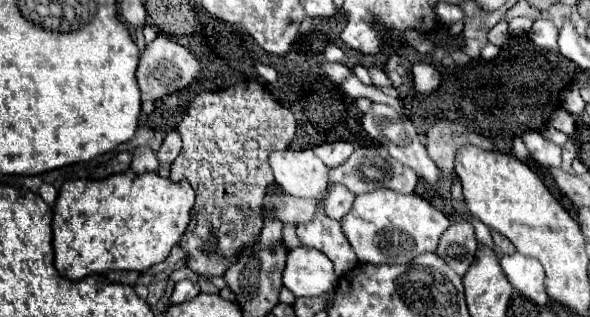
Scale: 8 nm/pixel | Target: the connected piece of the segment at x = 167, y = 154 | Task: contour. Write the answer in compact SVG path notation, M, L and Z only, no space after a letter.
M170 130L168 134L166 134L166 138L164 138L164 142L162 142L162 146L160 146L160 150L158 150L158 160L164 164L164 162L174 162L176 160L176 156L180 154L180 150L182 150L182 140L180 140L180 134L178 132L174 132L174 130Z

